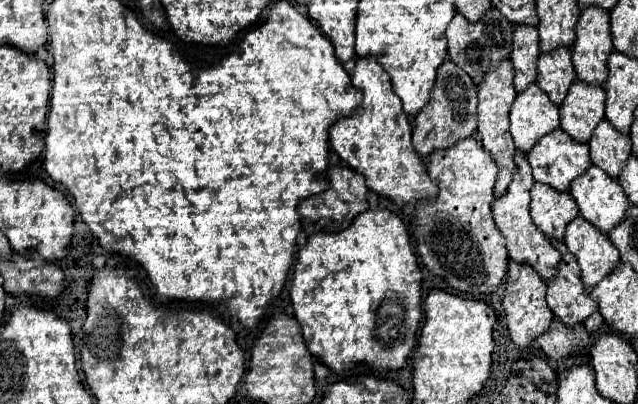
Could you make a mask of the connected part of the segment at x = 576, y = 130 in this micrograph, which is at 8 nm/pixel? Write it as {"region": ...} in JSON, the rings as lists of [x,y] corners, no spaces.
{"region":[[[574,80],[562,106],[560,128],[578,142],[588,142],[596,124],[604,118],[604,88]]]}

